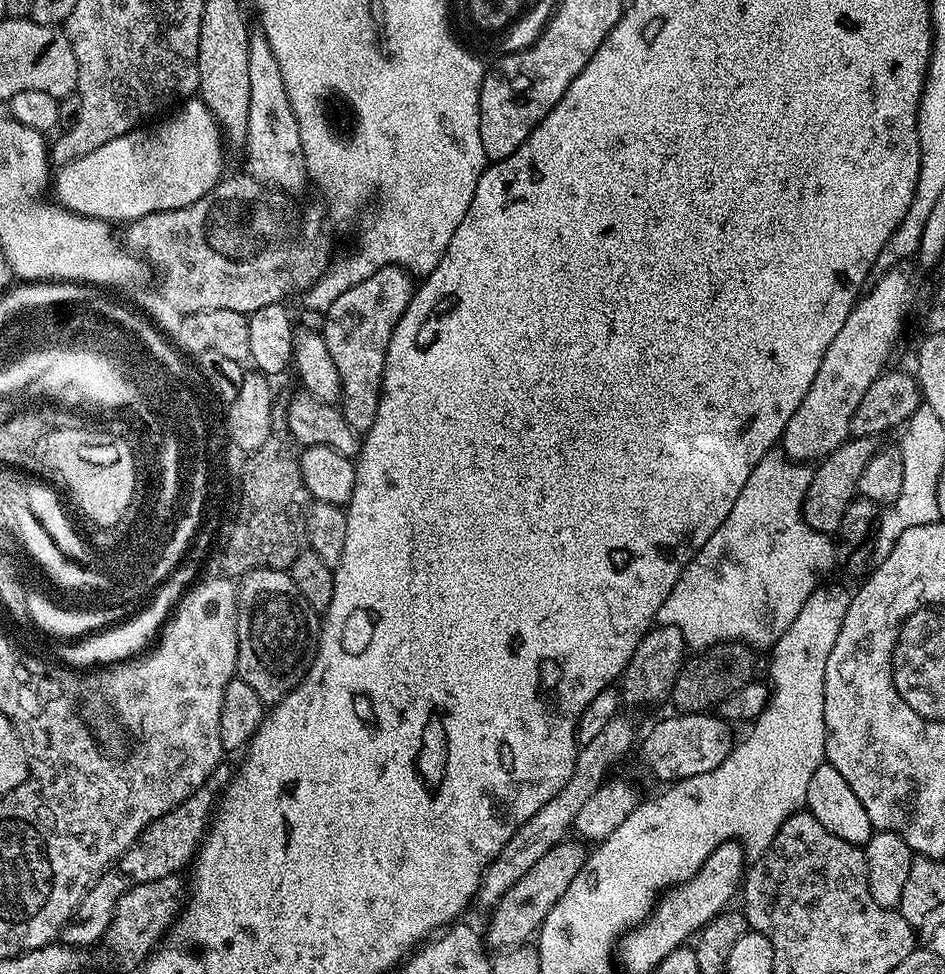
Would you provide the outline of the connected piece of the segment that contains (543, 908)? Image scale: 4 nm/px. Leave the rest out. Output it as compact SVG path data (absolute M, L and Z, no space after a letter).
M565 838L558 841L550 850L546 850L546 854L542 854L542 858L538 858L538 862L534 862L534 866L530 866L530 870L526 870L526 874L522 874L522 878L518 878L518 882L514 882L514 886L510 886L510 890L506 890L503 898L491 909L492 921L488 924L488 936L486 932L487 943L491 947L493 944L496 950L503 950L516 948L520 944L531 941L543 926L546 914L550 914L550 910L554 910L554 902L558 902L558 898L562 898L562 894L566 894L570 882L574 882L574 878L578 878L578 870L582 870L589 855L589 849L576 838Z

